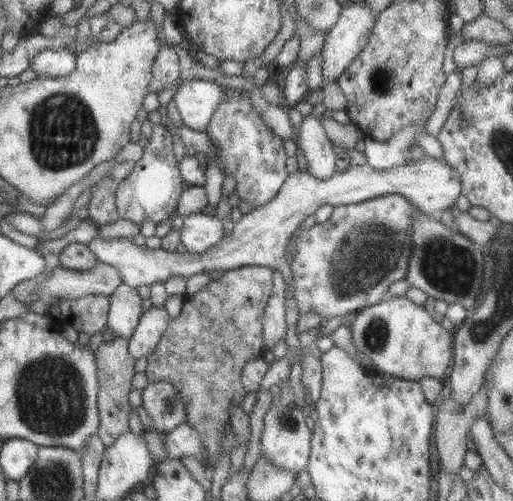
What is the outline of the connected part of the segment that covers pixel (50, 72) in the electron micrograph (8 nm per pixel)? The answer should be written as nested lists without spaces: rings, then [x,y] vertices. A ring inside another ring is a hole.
[[[47,48],[39,52],[32,61],[30,69],[36,70],[40,77],[66,77],[78,67],[79,55],[68,49]]]

